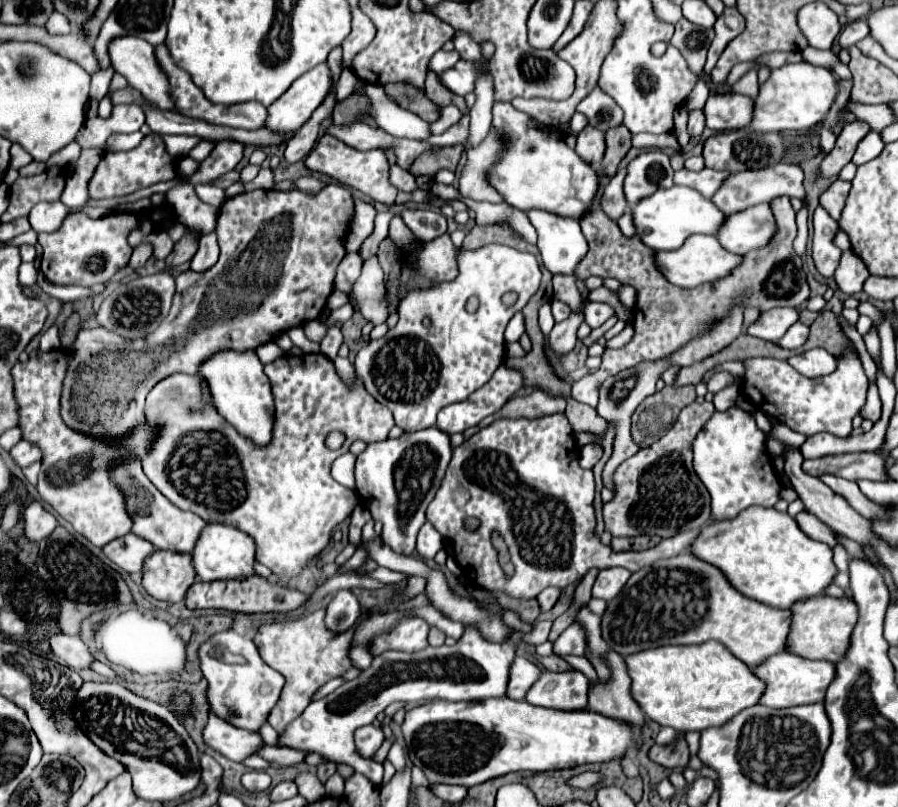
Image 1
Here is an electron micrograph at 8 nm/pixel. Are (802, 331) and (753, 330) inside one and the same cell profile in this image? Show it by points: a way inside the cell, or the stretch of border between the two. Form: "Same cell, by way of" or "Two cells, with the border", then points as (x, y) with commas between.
Two cells, with the border (778, 344), (779, 340), (785, 335), (785, 332), (787, 332), (787, 330), (795, 322), (799, 321)

